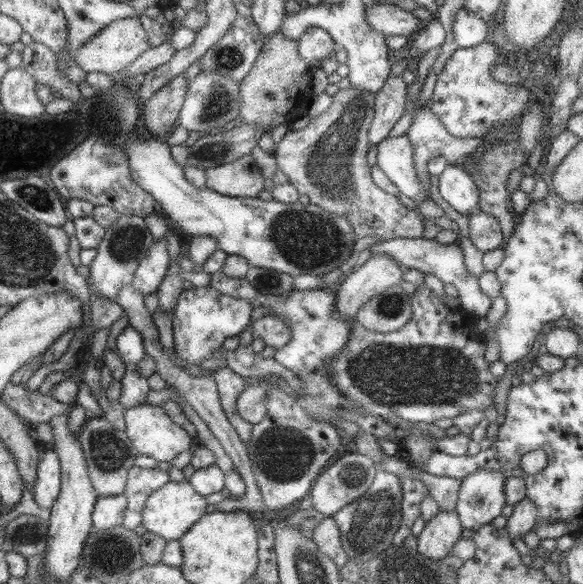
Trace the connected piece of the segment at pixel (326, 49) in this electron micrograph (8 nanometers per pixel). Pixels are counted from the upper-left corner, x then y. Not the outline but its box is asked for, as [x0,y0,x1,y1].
[297,28,337,62]

